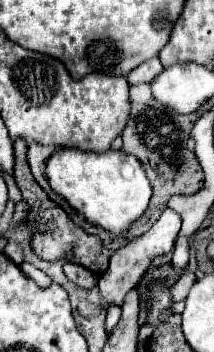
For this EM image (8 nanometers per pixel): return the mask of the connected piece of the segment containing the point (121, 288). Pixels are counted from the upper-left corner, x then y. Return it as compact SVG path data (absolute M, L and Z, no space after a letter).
M166 209L166 211L160 215L160 219L152 225L150 231L146 231L144 235L132 239L126 247L114 251L112 257L110 257L110 267L108 267L108 271L106 271L106 273L100 277L100 281L98 281L102 305L94 305L94 303L90 303L90 301L80 301L80 305L78 305L80 315L84 315L86 319L90 319L90 317L94 317L96 313L100 313L102 309L108 309L112 303L120 307L120 305L124 303L126 293L128 293L132 287L136 287L136 283L140 281L140 277L144 275L144 271L150 267L150 263L152 263L156 257L168 255L168 253L174 249L178 231L180 231L180 215L174 213L172 209Z

